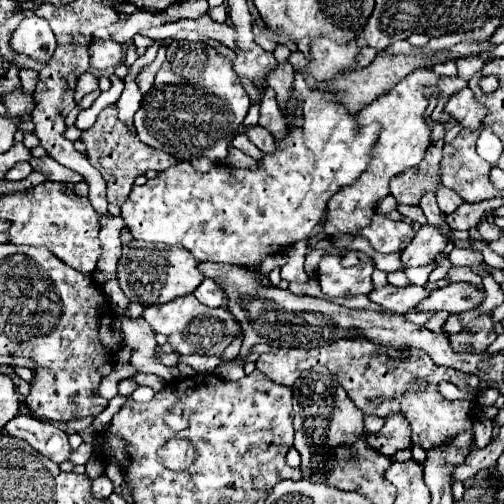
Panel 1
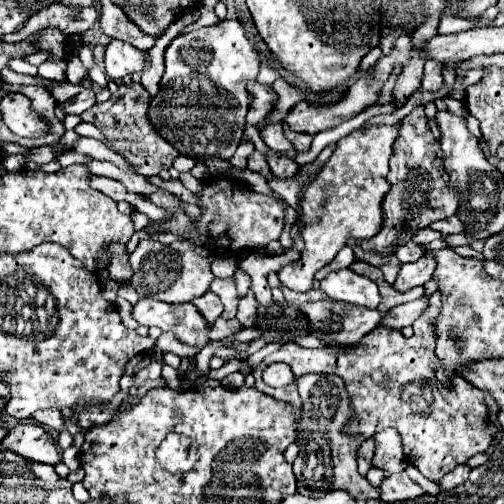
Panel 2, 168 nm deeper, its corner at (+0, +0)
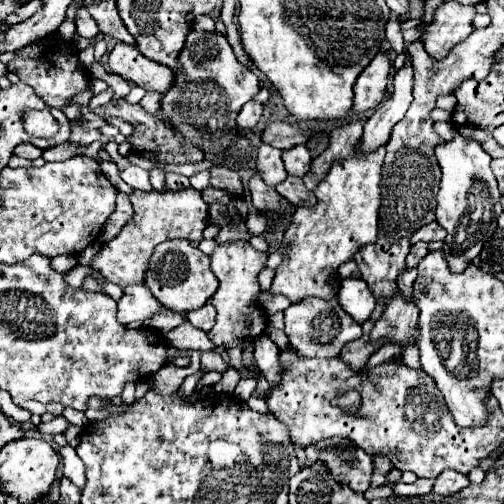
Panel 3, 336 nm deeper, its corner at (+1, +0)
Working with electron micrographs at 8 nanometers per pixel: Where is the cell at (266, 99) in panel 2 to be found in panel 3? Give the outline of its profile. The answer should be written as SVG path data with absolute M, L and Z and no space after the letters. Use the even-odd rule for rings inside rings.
M252 100L250 104L242 106L242 112L238 114L238 126L242 130L254 130L258 120L260 120L260 116L262 116L262 112L264 112L264 106L260 102Z

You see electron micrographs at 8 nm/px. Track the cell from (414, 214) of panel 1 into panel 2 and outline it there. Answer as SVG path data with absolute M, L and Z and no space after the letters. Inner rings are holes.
M423 228L423 230L419 230L419 232L415 234L413 242L419 244L419 246L427 246L427 244L431 244L431 242L437 240L437 238L441 238L439 232L435 232L435 230L431 230L431 228Z

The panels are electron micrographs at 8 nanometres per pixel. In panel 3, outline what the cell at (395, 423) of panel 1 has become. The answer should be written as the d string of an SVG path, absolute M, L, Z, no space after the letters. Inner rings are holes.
M328 438L308 446L306 466L310 466L316 460L322 460L338 482L350 484L350 488L358 492L366 492L370 488L372 458L350 440Z

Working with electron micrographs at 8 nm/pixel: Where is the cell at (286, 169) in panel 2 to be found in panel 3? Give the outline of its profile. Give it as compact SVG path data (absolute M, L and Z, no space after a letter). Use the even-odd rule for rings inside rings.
M288 174L286 180L276 186L276 190L278 190L288 202L292 202L292 204L296 204L296 206L298 206L298 204L314 204L314 196L306 190L302 178L298 178L298 176Z

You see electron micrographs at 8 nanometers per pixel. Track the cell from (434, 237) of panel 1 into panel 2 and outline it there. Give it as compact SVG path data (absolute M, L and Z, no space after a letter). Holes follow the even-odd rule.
M421 256L413 264L403 264L393 288L397 292L407 292L415 286L423 286L425 282L431 280L433 270L435 270L435 258L431 258L431 256Z

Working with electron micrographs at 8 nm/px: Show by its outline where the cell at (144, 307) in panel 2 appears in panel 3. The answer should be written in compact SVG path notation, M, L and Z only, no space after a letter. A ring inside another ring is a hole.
M132 284L130 288L124 288L124 296L118 302L118 320L122 324L130 324L134 320L148 322L160 310L162 304L150 296L150 290L144 284Z

